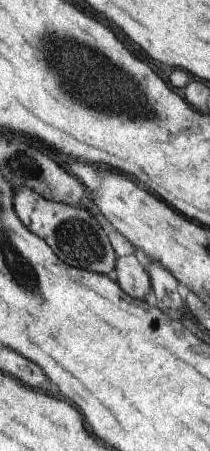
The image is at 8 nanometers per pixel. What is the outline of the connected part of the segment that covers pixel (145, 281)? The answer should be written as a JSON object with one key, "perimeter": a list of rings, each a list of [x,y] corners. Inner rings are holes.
{"perimeter":[[[126,255],[120,257],[118,267],[116,267],[116,275],[120,285],[124,285],[124,291],[132,297],[145,300],[148,291],[153,289],[152,280],[148,271],[142,267],[142,263],[138,261],[136,255]]]}

